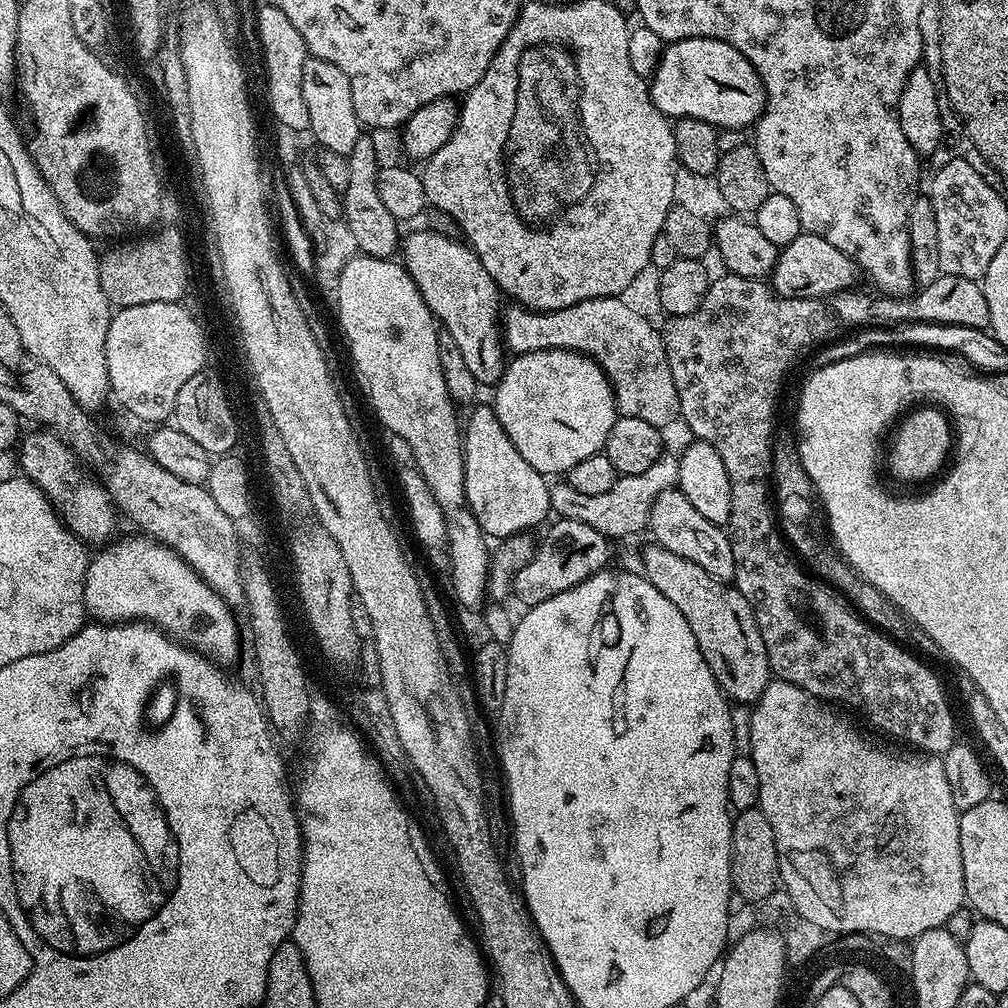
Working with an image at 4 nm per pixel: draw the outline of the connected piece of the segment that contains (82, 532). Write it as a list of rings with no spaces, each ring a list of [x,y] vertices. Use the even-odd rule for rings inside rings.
[[[48,430],[32,431],[36,432],[30,433],[28,437],[25,435],[18,444],[19,471],[36,482],[65,526],[84,541],[85,545],[107,545],[117,535],[116,516],[118,517],[117,509],[109,501],[108,491],[99,479],[76,473],[78,461],[73,456],[72,449],[61,442],[59,436]]]

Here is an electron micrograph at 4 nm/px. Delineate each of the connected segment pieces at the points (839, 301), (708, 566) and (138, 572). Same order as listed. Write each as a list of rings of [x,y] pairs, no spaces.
[[[941,274],[938,278],[934,278],[934,282],[923,285],[919,291],[909,297],[879,294],[872,297],[856,291],[838,292],[830,300],[832,315],[841,325],[849,324],[849,329],[852,330],[887,328],[909,322],[990,329],[990,306],[986,306],[986,294],[980,280]]]
[[[679,487],[662,490],[662,494],[658,494],[658,498],[654,498],[648,528],[650,533],[652,532],[651,539],[666,550],[678,554],[681,558],[688,558],[695,565],[702,566],[702,569],[713,578],[729,582],[735,581],[734,550],[727,531],[721,525],[706,522],[706,518],[702,518],[702,514],[698,514],[698,510],[694,510],[690,498],[686,498],[686,494],[682,494]]]
[[[135,534],[136,536],[128,536],[125,540],[116,538],[107,546],[101,547],[100,552],[91,557],[86,570],[86,582],[84,583],[84,611],[93,621],[103,622],[105,624],[123,624],[125,622],[151,622],[165,636],[189,647],[194,652],[199,652],[201,656],[207,656],[209,660],[220,666],[229,666],[236,660],[236,655],[240,652],[240,632],[236,629],[236,620],[232,617],[233,609],[222,599],[210,585],[202,579],[198,573],[190,567],[190,565],[175,552],[174,549],[168,548],[165,544],[161,544],[158,540],[153,540],[147,534]]]

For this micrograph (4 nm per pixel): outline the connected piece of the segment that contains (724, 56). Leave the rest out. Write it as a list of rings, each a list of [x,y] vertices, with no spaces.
[[[686,38],[685,40],[673,40],[667,45],[668,48],[660,56],[660,65],[656,68],[656,73],[653,74],[652,80],[650,76],[650,91],[652,94],[652,101],[654,106],[658,106],[658,110],[664,116],[669,118],[692,117],[694,119],[701,119],[702,122],[708,122],[715,125],[717,129],[723,130],[726,128],[738,128],[741,130],[748,130],[755,125],[759,120],[760,115],[764,112],[764,83],[758,78],[758,74],[754,70],[754,66],[746,59],[738,50],[734,50],[734,46],[730,46],[721,40],[714,38]]]

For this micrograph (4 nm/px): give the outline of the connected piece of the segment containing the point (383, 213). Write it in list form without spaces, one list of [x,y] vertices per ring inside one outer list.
[[[362,134],[358,142],[354,142],[354,150],[350,150],[347,156],[350,178],[342,194],[342,220],[348,223],[348,232],[363,255],[392,258],[397,255],[402,244],[401,225],[394,218],[394,214],[386,210],[378,194],[378,178],[382,164],[381,161],[376,161],[376,144],[368,136],[371,135]]]

